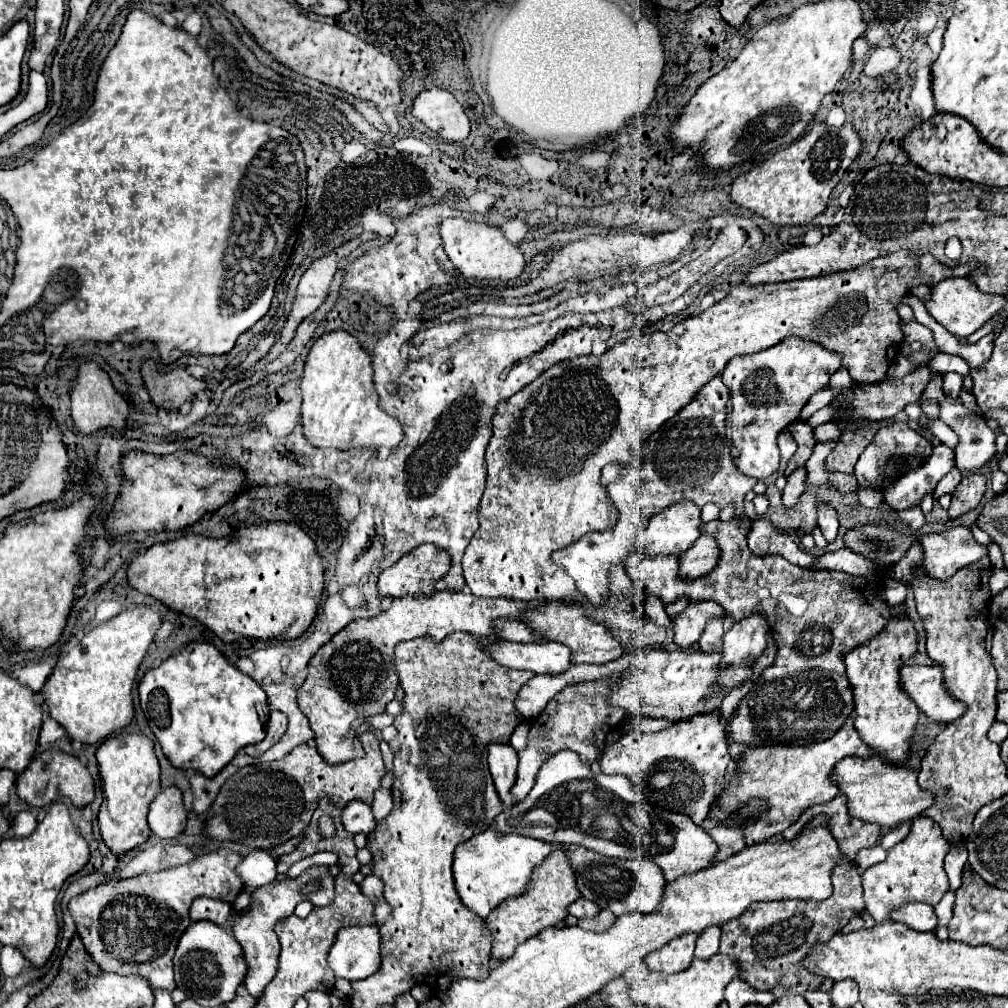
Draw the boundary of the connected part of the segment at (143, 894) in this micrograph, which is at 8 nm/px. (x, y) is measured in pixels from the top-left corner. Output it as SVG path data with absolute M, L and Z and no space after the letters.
M218 848L188 864L166 868L156 874L106 880L72 898L68 910L86 950L104 972L146 976L152 988L166 988L172 992L176 988L172 958L180 936L190 926L188 908L192 900L208 896L234 904L244 888L244 882L236 872L242 858L242 854L236 854L230 848Z

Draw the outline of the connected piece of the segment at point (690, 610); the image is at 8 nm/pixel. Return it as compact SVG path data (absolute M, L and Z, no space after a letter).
M694 602L688 604L688 608L674 618L672 626L674 626L674 642L680 648L690 648L694 642L700 640L708 620L714 620L716 616L720 616L720 620L726 618L724 608L720 608L720 604L716 602Z

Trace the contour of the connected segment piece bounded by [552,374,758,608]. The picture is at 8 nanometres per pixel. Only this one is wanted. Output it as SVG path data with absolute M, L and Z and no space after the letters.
M718 374L704 384L688 406L684 406L674 418L666 420L642 444L640 466L644 466L644 476L640 476L638 466L630 466L628 474L620 474L620 468L616 472L616 464L604 468L602 484L620 512L618 524L612 530L582 536L568 548L552 554L552 560L566 568L566 574L576 582L576 590L584 594L592 606L606 606L606 598L610 596L610 570L618 564L624 566L628 554L636 552L636 536L646 528L650 516L680 500L714 502L718 506L736 504L740 508L744 496L758 482L744 476L730 454L730 444L724 436L728 388L720 384L720 380L722 376Z

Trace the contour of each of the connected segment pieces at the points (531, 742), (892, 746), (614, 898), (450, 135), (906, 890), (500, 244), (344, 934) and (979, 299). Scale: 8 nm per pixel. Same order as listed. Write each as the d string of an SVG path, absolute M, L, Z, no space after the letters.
M604 678L604 680L594 680L594 682L576 682L576 684L568 684L566 688L562 688L546 706L546 710L532 722L530 728L530 736L528 736L528 746L526 750L522 750L520 756L520 764L518 764L518 780L512 788L512 796L516 802L524 800L524 796L528 796L534 778L540 770L540 766L558 750L576 750L580 754L582 764L590 766L594 760L598 760L602 756L604 750L604 740L606 734L628 722L630 716L628 712L624 712L624 708L616 708L612 704L608 704L608 692L612 692L612 684L616 684L616 678Z
M906 614L892 616L882 632L856 646L846 656L846 674L854 686L854 726L860 738L880 756L894 764L910 758L910 736L918 722L918 708L900 688L900 668L918 650L918 632L914 620Z
M574 848L572 866L576 870L576 882L582 896L592 900L600 910L612 910L614 916L622 916L626 912L650 914L660 906L664 898L666 880L662 876L662 870L652 860L608 858L586 848Z
M430 88L418 94L412 114L444 140L460 142L470 134L470 120L462 104L444 88Z
M920 816L912 822L912 828L904 840L900 840L894 848L888 850L884 862L870 866L862 874L864 882L864 900L866 910L876 922L884 922L888 912L908 904L908 902L926 902L938 904L940 898L948 890L948 876L944 872L944 856L948 854L951 844L944 840L940 826L928 818Z
M446 218L440 224L440 238L448 258L466 278L512 280L512 278L518 278L526 266L526 258L520 252L520 248L508 242L508 238L496 226L478 224L466 218Z
M378 926L342 928L328 952L328 966L336 978L350 982L372 976L380 966Z
M950 276L932 288L932 298L930 302L926 302L926 308L930 316L936 322L940 322L948 332L952 332L958 338L966 338L980 330L992 316L996 316L998 310L1004 308L1004 302L1006 302L1004 296L980 292L976 286L970 284L966 276Z

